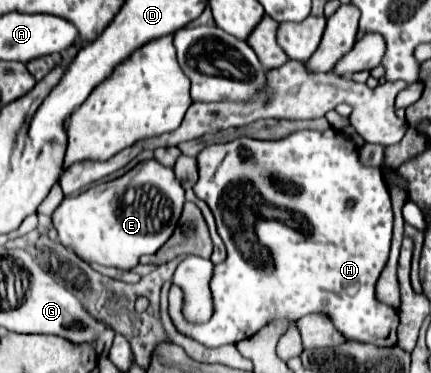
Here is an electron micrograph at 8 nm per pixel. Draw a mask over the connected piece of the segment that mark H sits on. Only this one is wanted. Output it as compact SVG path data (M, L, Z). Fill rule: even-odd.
M300 130L294 132L290 138L284 140L276 140L276 142L262 142L262 140L254 140L254 138L236 138L232 142L224 142L224 144L210 144L206 146L198 156L198 182L194 184L194 194L198 198L202 198L214 218L216 218L216 226L218 226L218 234L228 250L228 258L216 266L214 270L214 278L212 278L212 298L214 298L214 314L206 324L190 324L184 320L182 310L180 310L180 292L178 286L172 284L170 292L168 292L168 314L174 322L174 326L178 328L178 332L186 334L188 338L194 338L196 342L208 346L208 348L218 348L224 344L236 344L238 340L250 338L254 336L254 332L262 330L266 326L266 322L270 322L272 318L292 318L292 320L300 320L302 316L320 310L326 312L334 326L344 334L346 340L356 340L356 342L370 342L370 344L378 344L378 346L394 346L396 344L396 326L398 326L398 316L394 312L392 306L382 304L376 300L374 296L374 286L376 280L388 260L388 252L390 252L390 240L392 240L394 214L392 206L390 206L390 192L388 186L384 182L382 170L380 168L370 168L370 166L362 166L362 162L358 160L358 152L356 152L356 144L352 144L350 138L346 138L340 130L326 130L326 132L314 132L314 130ZM348 200L354 200L356 204L352 208L346 206ZM246 244L258 244L258 248L268 250L268 256L248 256L246 258Z

